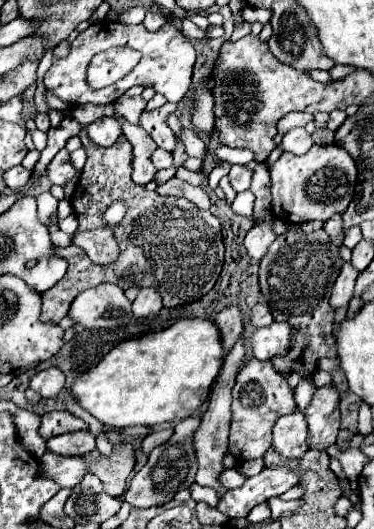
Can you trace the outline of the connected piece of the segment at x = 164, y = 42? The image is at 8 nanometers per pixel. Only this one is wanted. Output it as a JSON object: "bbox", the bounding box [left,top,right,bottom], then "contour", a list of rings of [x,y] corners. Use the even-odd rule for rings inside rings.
{"bbox":[43,20,197,106],"contour":[[[107,20],[107,22],[91,24],[85,32],[79,32],[79,36],[69,46],[69,56],[53,58],[53,64],[47,70],[43,82],[45,82],[49,92],[59,96],[69,106],[87,104],[87,102],[91,102],[91,104],[113,104],[117,98],[121,98],[135,84],[151,86],[157,94],[163,94],[169,102],[181,102],[187,96],[189,88],[191,88],[195,58],[197,58],[197,52],[193,48],[193,44],[183,36],[183,32],[171,20],[163,28],[159,28],[157,32],[149,32],[143,24],[125,26],[121,22]],[[113,46],[129,46],[133,50],[139,50],[143,54],[141,56],[141,66],[135,66],[129,72],[129,76],[125,76],[121,82],[115,82],[115,86],[93,92],[87,86],[87,80],[85,80],[87,64],[91,62],[91,58],[97,52],[113,48]]]}

